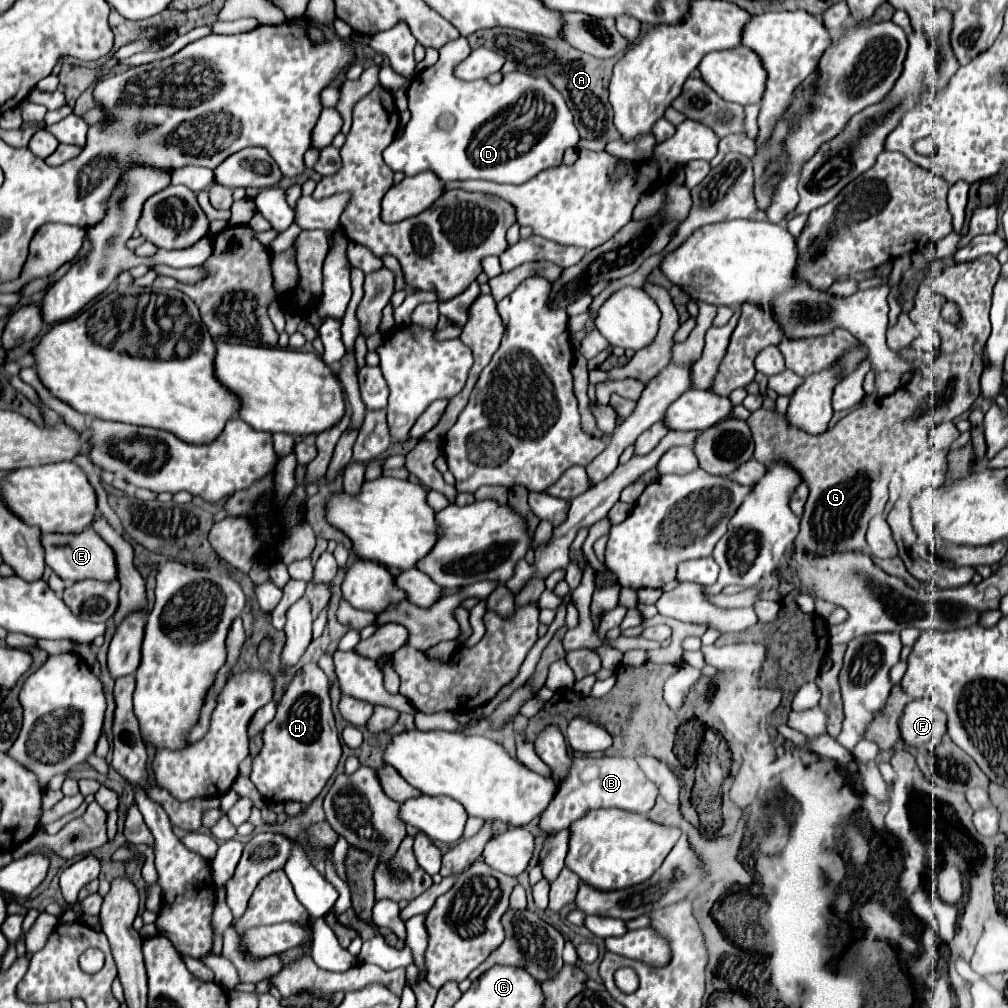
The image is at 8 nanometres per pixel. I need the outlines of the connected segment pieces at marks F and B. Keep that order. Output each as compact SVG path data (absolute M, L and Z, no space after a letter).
M912 701L900 719L902 741L910 747L934 751L946 735L946 715L928 701Z
M574 757L574 765L566 781L560 785L548 809L540 815L540 827L548 833L570 827L594 809L624 809L634 813L648 813L658 799L658 785L644 777L634 759L626 757Z

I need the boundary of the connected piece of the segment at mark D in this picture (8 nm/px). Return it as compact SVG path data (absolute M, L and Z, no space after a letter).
M458 37L440 47L440 59L436 65L414 75L406 91L412 119L404 127L404 133L384 151L384 161L392 167L392 171L402 171L404 175L432 171L442 181L486 179L494 183L520 185L540 171L560 165L564 151L568 147L576 147L578 129L556 87L542 75L534 77L522 71L506 73L498 85L490 85L488 81L460 81L452 75L452 69L462 57L468 57L468 53L470 45L466 37Z

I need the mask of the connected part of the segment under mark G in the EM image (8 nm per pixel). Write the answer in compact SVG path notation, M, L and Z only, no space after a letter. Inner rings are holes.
M992 255L970 263L956 263L926 275L916 293L910 319L916 321L916 315L920 315L926 321L934 321L942 345L938 359L932 365L924 365L916 381L912 379L902 385L894 395L852 409L824 435L802 435L802 431L788 427L784 415L778 417L774 411L764 409L754 411L748 423L742 419L726 419L698 435L694 453L700 467L710 475L726 477L742 463L750 461L752 455L760 463L782 463L792 467L810 489L800 521L800 533L794 539L794 549L806 551L814 557L868 551L868 521L876 513L882 513L888 503L890 469L898 461L912 459L916 449L928 439L928 431L932 427L956 419L968 411L980 395L978 381L984 369L984 343L990 331L988 307L998 275L1000 263ZM950 301L958 305L958 323L950 323L940 315L942 305ZM916 383L920 387L914 387Z

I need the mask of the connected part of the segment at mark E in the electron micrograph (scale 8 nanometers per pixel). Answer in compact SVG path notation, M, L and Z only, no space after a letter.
M92 527L88 531L82 531L80 535L42 535L42 545L46 551L46 565L50 565L52 571L64 581L96 579L110 583L118 579L116 555L112 547L104 539L100 539L100 535L96 535Z

